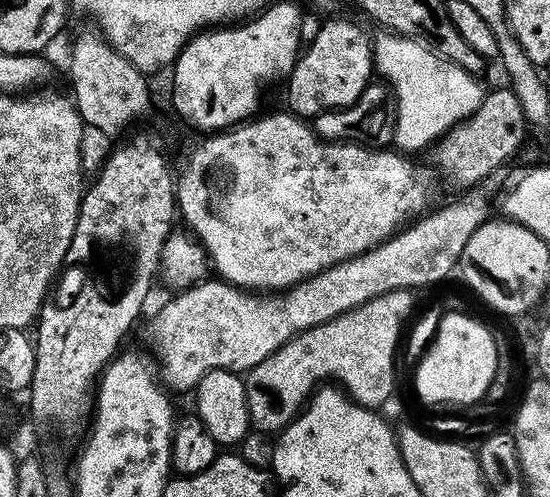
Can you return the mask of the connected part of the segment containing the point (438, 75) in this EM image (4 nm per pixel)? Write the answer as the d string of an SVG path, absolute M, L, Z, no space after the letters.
M380 32L372 42L372 61L377 75L392 87L396 100L395 145L401 151L420 150L431 147L453 126L469 118L486 93L480 87L477 75L468 74L452 62L447 62L435 50L417 42L414 38L403 38L401 34Z

